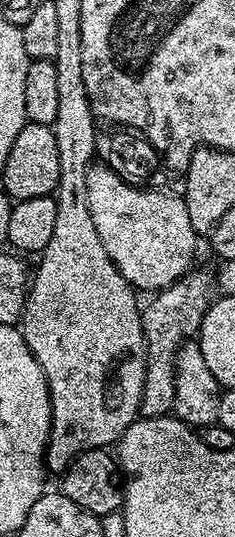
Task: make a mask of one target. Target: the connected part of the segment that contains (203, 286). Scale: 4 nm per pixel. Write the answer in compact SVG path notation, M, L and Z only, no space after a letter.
M190 271L167 288L158 289L151 300L151 312L159 319L159 344L150 345L149 371L143 383L143 416L166 416L175 407L175 354L184 343L183 332L198 333L199 324L213 299L213 286L205 273Z

